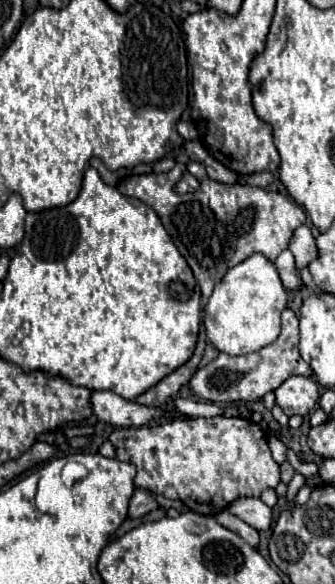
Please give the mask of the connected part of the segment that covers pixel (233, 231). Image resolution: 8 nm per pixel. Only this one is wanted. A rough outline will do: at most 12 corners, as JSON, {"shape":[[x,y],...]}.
{"shape":[[165,173],[117,189],[155,209],[203,299],[253,253],[269,261],[305,223],[301,205]]}

